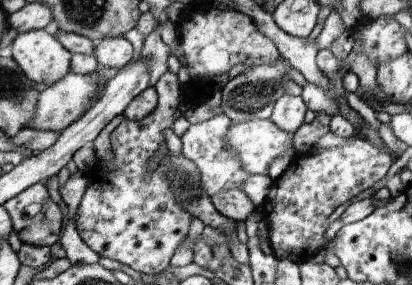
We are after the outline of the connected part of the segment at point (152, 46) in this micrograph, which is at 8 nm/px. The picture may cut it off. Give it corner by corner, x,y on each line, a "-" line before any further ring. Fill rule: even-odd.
159,25
144,38
140,56
149,60
150,86
154,87
157,81
167,72
167,60
171,56
171,47
161,39

